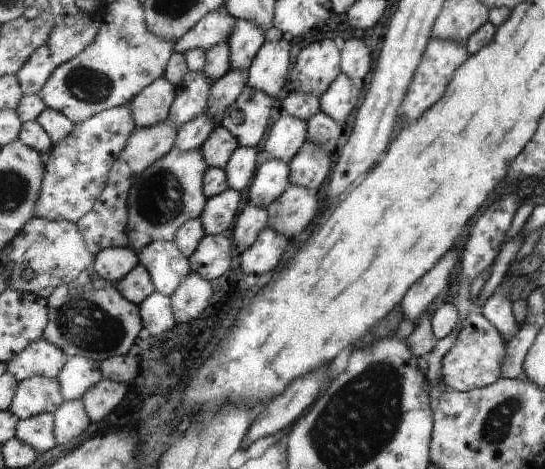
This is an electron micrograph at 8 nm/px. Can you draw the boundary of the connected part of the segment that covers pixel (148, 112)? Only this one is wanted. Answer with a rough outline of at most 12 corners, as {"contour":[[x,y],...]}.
{"contour":[[159,78],[128,106],[136,127],[167,121],[176,88]]}

